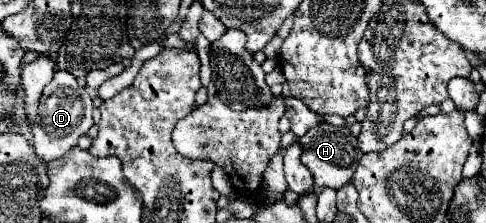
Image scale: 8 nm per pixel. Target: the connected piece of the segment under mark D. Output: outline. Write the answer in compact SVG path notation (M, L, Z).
M56 71L54 79L44 87L44 93L40 97L40 107L38 107L38 117L32 125L34 133L34 149L38 157L44 161L54 161L60 159L64 153L68 153L80 135L86 135L88 129L94 125L92 121L92 99L86 93L84 87L78 85L76 77L72 77L66 71Z

